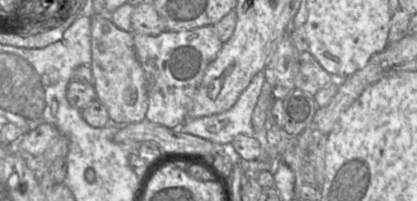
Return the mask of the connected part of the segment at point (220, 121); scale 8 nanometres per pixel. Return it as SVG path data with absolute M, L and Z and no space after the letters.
M264 72L257 73L236 103L227 111L196 119L187 119L181 131L211 141L221 146L229 146L241 134L255 137L252 113L265 82Z

